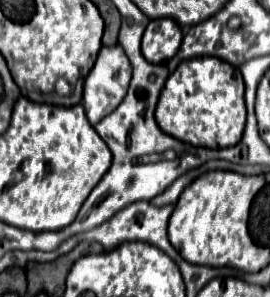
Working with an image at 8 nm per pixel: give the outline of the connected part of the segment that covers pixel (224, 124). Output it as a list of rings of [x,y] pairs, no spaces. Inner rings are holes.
[[[191,58],[181,62],[177,70],[165,82],[161,92],[155,120],[163,132],[179,138],[191,146],[205,148],[227,148],[235,146],[243,138],[245,128],[245,84],[241,72],[223,62],[221,58]]]

